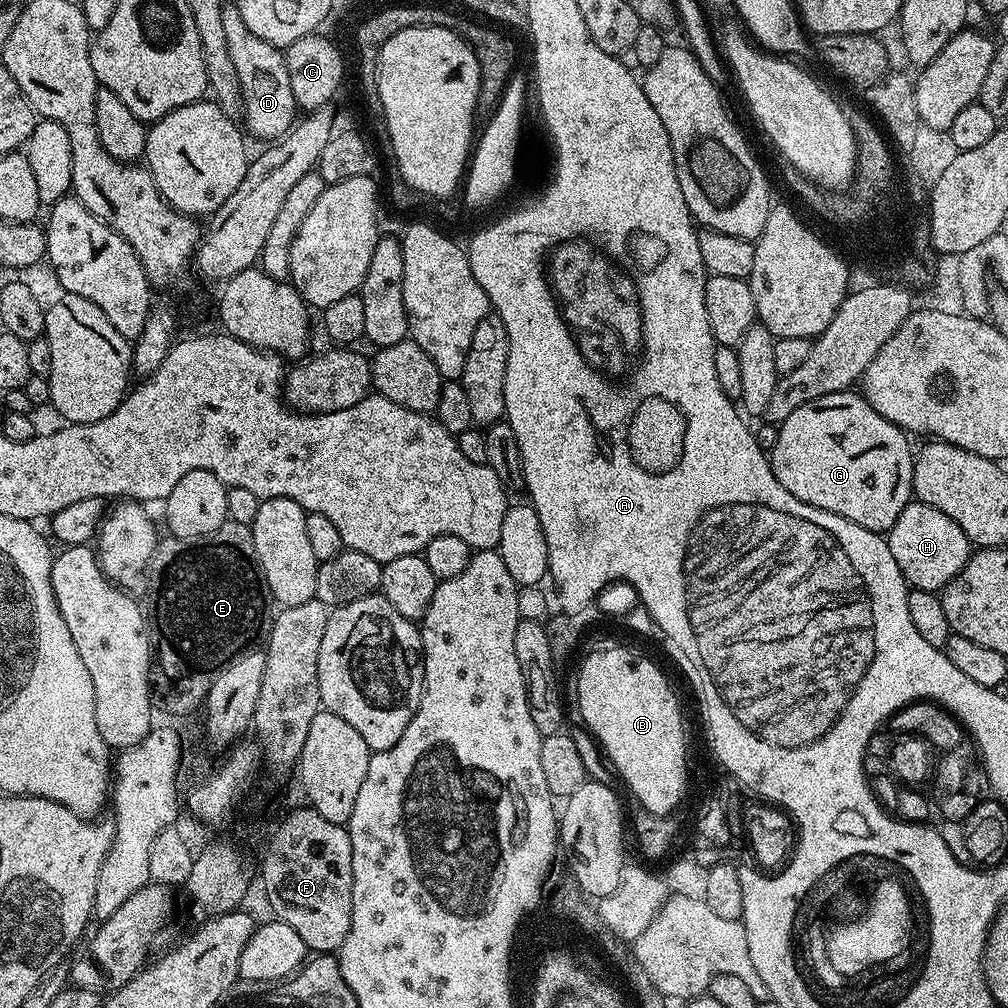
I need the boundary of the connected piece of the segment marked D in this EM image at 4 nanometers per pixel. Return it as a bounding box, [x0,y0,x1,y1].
[222,3,298,142]

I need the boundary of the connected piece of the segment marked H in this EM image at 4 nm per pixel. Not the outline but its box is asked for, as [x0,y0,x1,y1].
[886,502,970,592]

